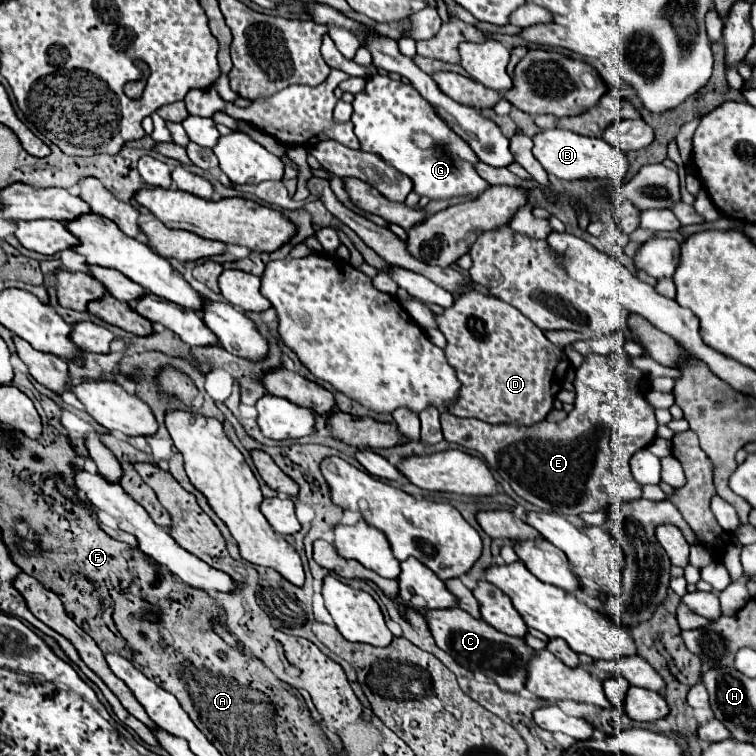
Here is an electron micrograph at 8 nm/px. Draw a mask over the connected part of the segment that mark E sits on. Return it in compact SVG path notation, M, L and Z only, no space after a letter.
M621 348L621 354L609 354L607 358L605 356L599 356L599 354L589 354L585 358L585 362L577 368L577 380L575 380L575 392L577 392L577 400L575 400L575 408L569 412L569 416L563 420L563 422L535 422L531 426L523 426L523 424L489 424L489 422L483 422L483 420L477 420L477 418L459 418L459 416L453 416L453 414L441 414L441 428L443 428L443 436L447 442L455 442L455 444L461 444L469 450L475 450L479 452L481 456L487 456L487 462L491 466L491 470L503 478L505 482L511 484L511 488L521 496L525 498L527 502L535 504L537 508L545 510L545 512L557 512L557 514L583 514L583 512L597 512L597 510L605 510L609 504L617 504L617 502L627 502L627 500L635 500L635 498L641 498L641 488L639 484L633 480L631 472L629 472L629 460L633 456L633 452L645 448L649 442L653 442L655 438L655 432L657 432L657 418L655 418L655 410L651 408L647 402L645 402L645 394L650 390L649 382L645 379L645 375L637 368L630 365L629 356L627 352Z

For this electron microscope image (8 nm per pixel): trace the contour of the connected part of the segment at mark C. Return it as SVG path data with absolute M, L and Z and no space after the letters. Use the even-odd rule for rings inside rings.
M447 608L447 610L429 610L425 614L431 634L437 642L437 646L445 652L449 652L461 666L483 672L487 678L491 678L501 690L505 692L521 692L527 682L527 668L533 660L535 650L525 644L523 638L507 636L493 626L489 626L485 620L477 620L471 614L467 614L461 608Z

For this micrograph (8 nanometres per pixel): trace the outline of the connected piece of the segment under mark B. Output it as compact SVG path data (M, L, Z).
M541 130L533 136L533 156L541 162L541 166L563 180L579 180L579 178L609 178L613 182L623 182L627 174L627 158L603 138L581 136L571 130Z

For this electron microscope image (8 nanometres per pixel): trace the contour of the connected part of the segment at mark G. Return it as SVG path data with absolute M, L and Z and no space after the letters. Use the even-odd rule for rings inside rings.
M383 74L369 76L365 90L355 94L351 122L355 126L359 150L381 156L387 164L395 166L395 170L409 176L413 180L413 190L419 196L427 196L429 200L449 200L455 196L477 198L489 188L489 182L485 182L475 170L479 158L471 146L437 116L435 108L421 98L411 84L391 80ZM417 132L433 136L435 144L427 150L419 148L413 142Z

